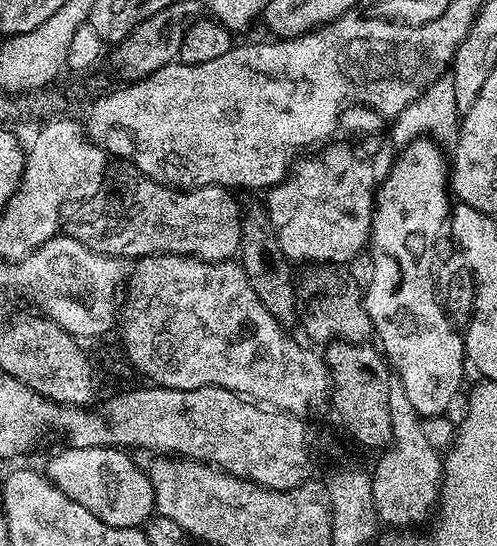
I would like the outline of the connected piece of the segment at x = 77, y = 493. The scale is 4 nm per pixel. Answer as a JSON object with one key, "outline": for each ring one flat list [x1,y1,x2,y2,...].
{"outline":[[67,446,63,450,45,467,47,478,55,487,109,526,139,528,144,525,139,521,139,500,155,503,156,497,151,479,141,466,139,468,133,462,128,451,113,446,75,449]]}

